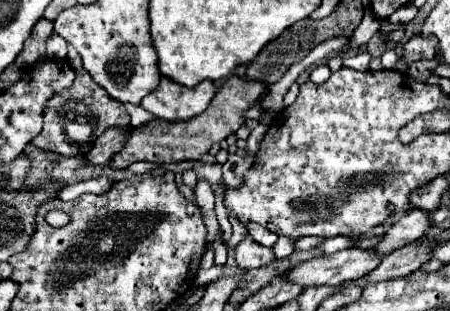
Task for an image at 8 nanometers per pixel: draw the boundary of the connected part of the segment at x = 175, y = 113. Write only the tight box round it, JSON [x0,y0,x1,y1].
[140,78,214,120]

